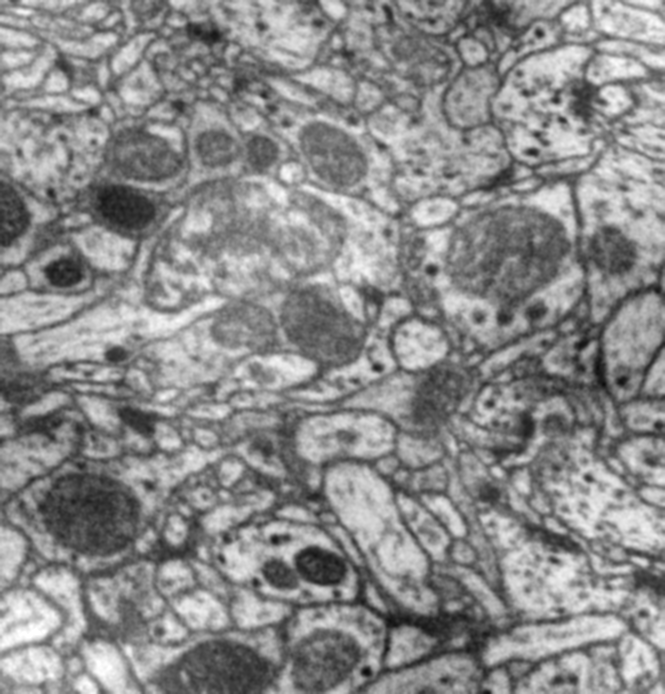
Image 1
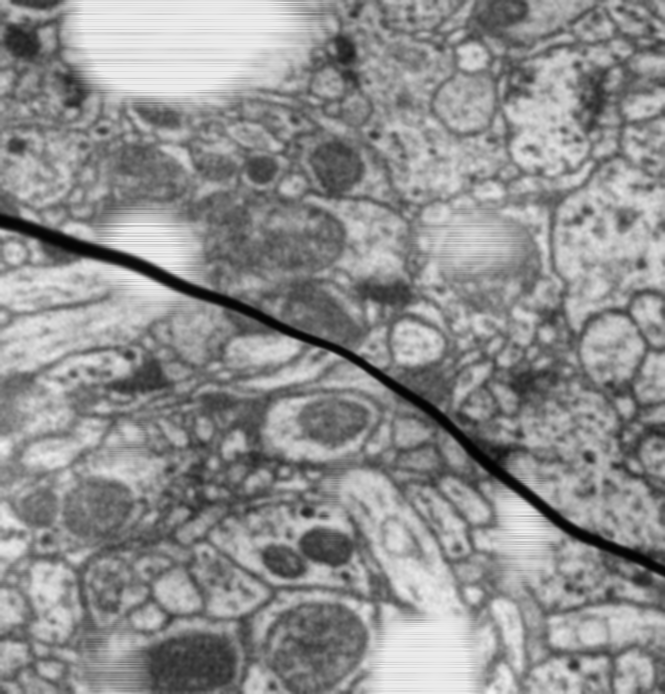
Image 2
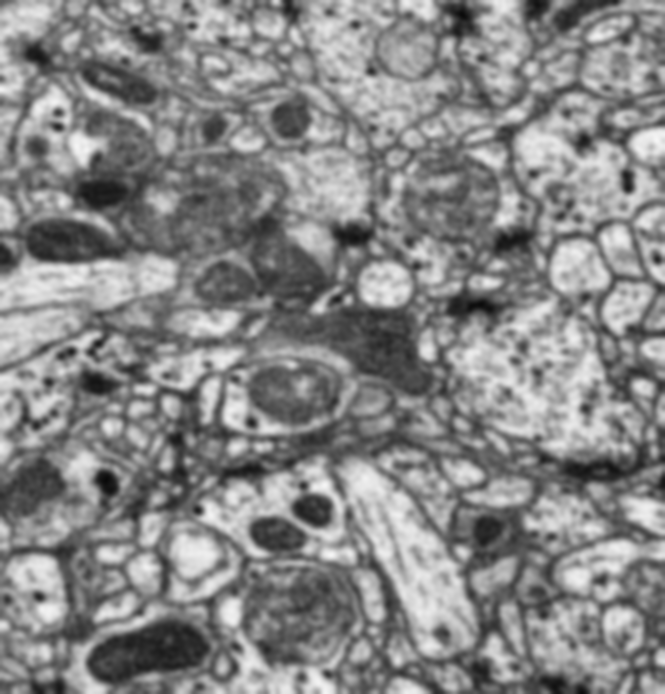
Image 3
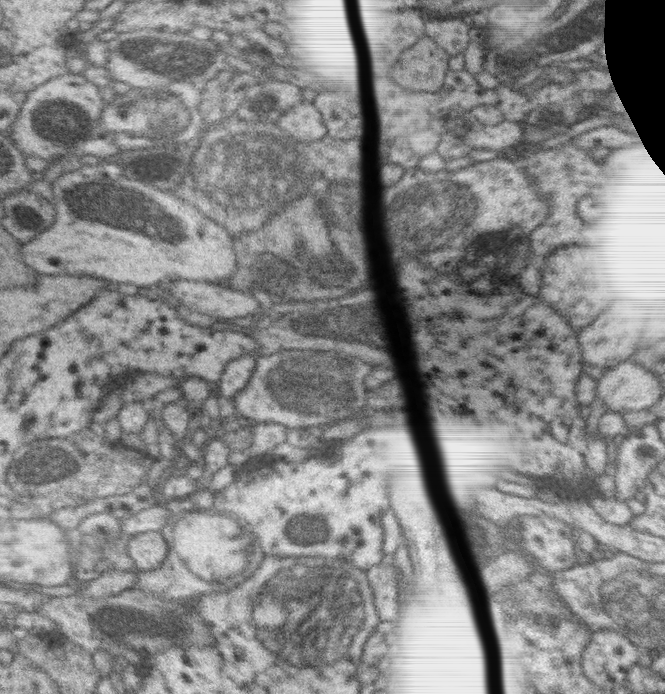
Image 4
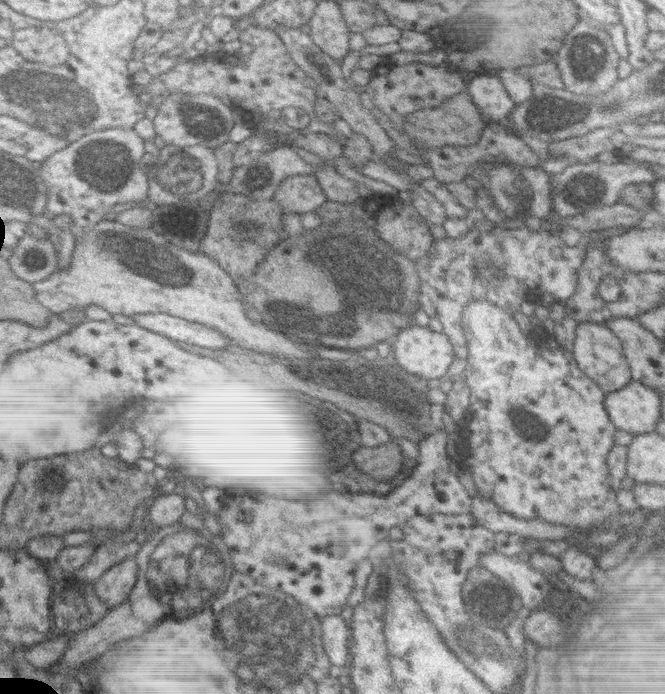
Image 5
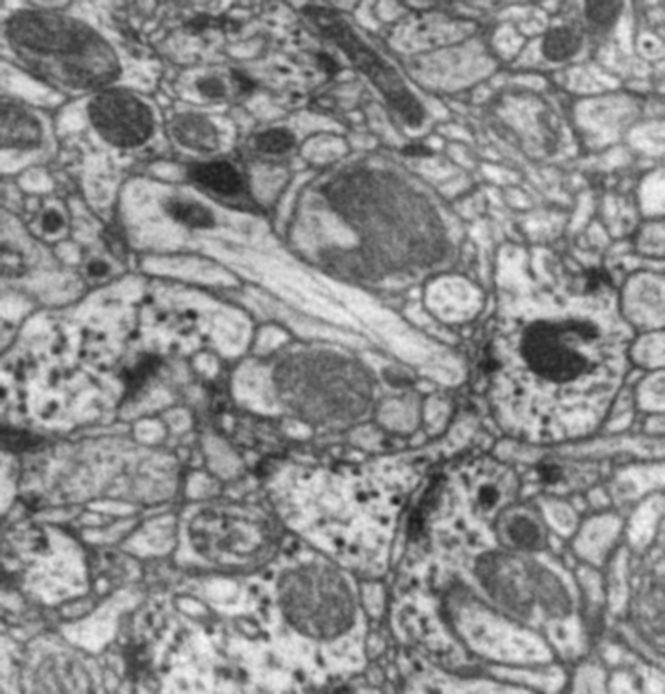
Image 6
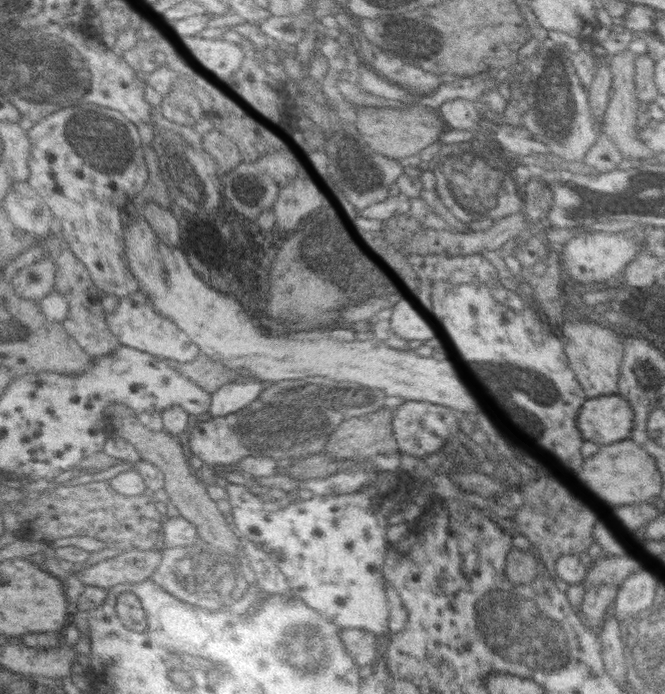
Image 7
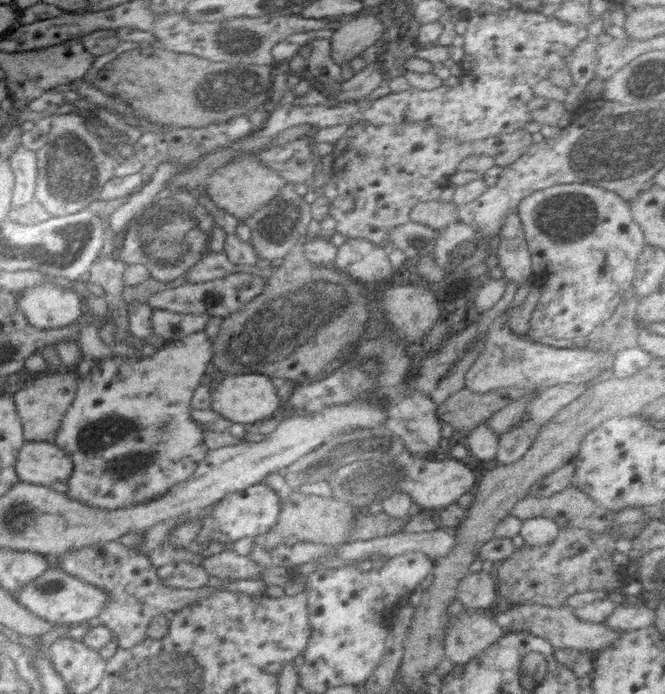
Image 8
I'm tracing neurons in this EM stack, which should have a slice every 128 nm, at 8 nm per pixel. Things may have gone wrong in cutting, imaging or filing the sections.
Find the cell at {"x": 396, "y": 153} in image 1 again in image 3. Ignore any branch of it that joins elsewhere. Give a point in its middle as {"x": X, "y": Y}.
{"x": 341, "y": 31}

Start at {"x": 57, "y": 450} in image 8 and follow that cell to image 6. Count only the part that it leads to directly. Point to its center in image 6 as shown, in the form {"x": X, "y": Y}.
{"x": 657, "y": 349}

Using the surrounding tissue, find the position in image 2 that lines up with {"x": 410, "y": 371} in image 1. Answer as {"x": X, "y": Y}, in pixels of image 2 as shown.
{"x": 408, "y": 368}

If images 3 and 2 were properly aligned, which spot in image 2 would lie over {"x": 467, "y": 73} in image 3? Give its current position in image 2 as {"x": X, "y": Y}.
{"x": 517, "y": 137}

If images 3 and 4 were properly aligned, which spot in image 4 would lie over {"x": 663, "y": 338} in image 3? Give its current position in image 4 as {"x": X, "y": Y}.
{"x": 649, "y": 366}

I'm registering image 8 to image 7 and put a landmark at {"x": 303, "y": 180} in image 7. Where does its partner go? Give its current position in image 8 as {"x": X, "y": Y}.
{"x": 351, "y": 236}

